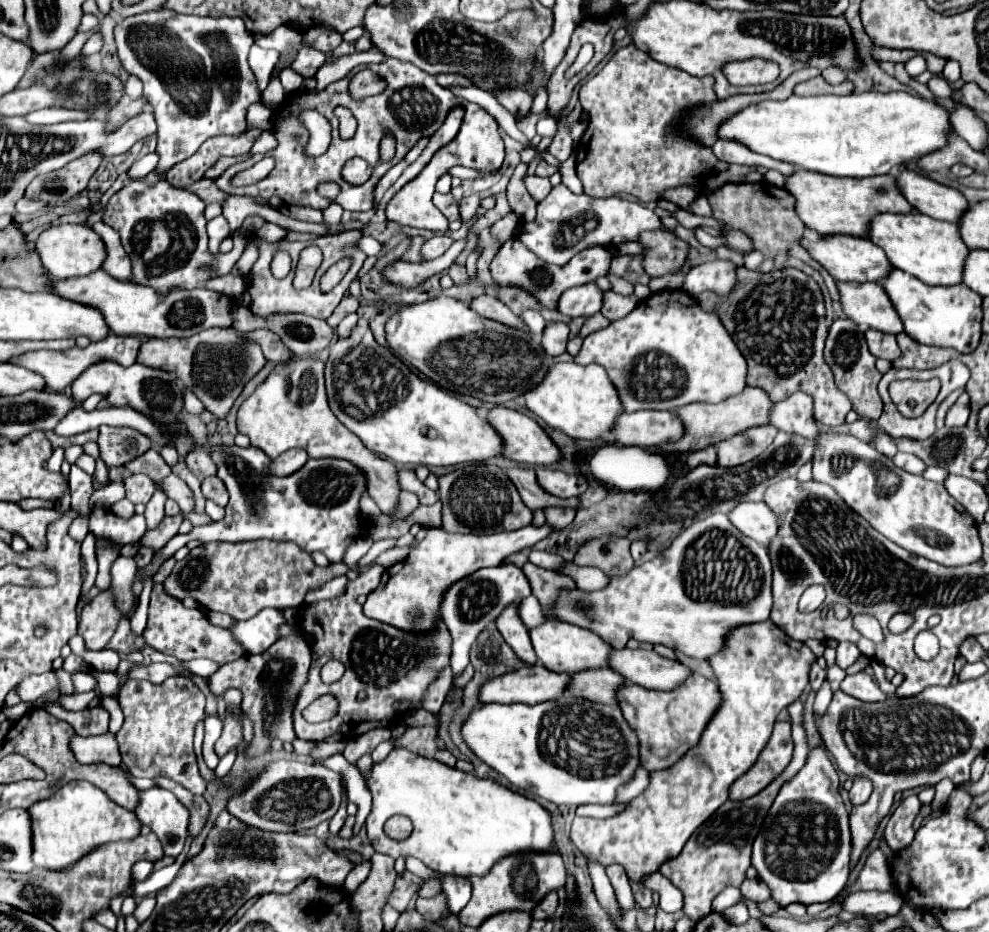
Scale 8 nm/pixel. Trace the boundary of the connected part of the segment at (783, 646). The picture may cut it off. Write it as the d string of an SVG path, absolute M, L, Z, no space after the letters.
M762 620L730 630L722 650L708 662L718 678L722 702L706 724L700 742L670 768L650 772L648 788L620 814L606 820L574 818L572 822L570 838L582 854L604 866L624 866L634 882L642 882L644 876L658 872L666 860L676 858L692 832L728 800L730 784L752 768L766 746L778 712L800 698L816 656L806 644L792 640L774 626L772 620Z

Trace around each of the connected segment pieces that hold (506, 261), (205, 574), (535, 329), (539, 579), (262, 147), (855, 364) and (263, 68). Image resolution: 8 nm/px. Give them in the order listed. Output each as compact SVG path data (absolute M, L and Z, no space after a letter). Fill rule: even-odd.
M510 238L508 242L504 242L504 246L500 248L500 252L492 260L490 272L492 272L492 276L494 276L494 280L498 284L502 284L502 286L506 286L506 284L518 284L520 288L524 288L530 294L534 294L542 302L544 308L554 310L554 306L556 306L556 302L558 302L558 298L560 298L560 294L564 290L568 290L572 286L580 286L580 284L592 282L598 276L606 276L608 268L610 268L610 260L612 260L612 254L606 248L602 248L602 246L596 246L596 248L582 250L582 254L576 254L564 266L554 266L554 264L542 262L518 238Z
M210 542L190 550L184 560L178 560L162 584L166 594L176 600L194 598L212 612L246 620L264 608L284 608L284 592L306 592L334 576L338 576L338 564L320 568L312 562L310 554L292 542Z
M524 310L522 312L522 320L528 326L530 334L534 334L534 336L540 336L542 330L544 330L544 326L546 326L546 320L536 310Z
M532 562L524 564L524 574L532 582L534 596L540 600L542 608L546 608L546 610L550 610L552 602L556 602L560 588L574 588L576 586L572 578L562 576L562 574L558 574L554 570L538 568Z
M264 130L262 138L258 138L258 142L254 142L252 146L252 154L266 154L270 150L274 150L278 146L278 140L274 138L272 130Z
M838 318L832 322L832 326L828 328L824 358L836 376L838 390L842 390L850 398L854 412L864 420L876 422L880 418L882 406L884 406L882 398L878 396L878 382L880 382L882 374L876 370L876 366L874 366L876 358L870 354L864 334L858 330L858 326L854 322L850 322L848 318Z
M252 46L250 50L250 68L252 72L256 74L256 82L260 86L260 90L266 88L268 80L270 80L270 74L278 62L278 52L276 50L262 50L260 46Z

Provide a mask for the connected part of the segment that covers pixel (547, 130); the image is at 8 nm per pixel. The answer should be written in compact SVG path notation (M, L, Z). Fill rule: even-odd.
M542 116L542 118L538 120L538 124L536 124L536 130L538 130L540 136L556 136L558 124L556 124L554 118L550 118L550 116Z

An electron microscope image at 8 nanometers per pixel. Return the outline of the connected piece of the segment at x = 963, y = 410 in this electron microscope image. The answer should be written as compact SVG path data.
M964 392L956 404L948 410L948 416L946 416L946 426L966 426L970 418L970 398L968 394Z

